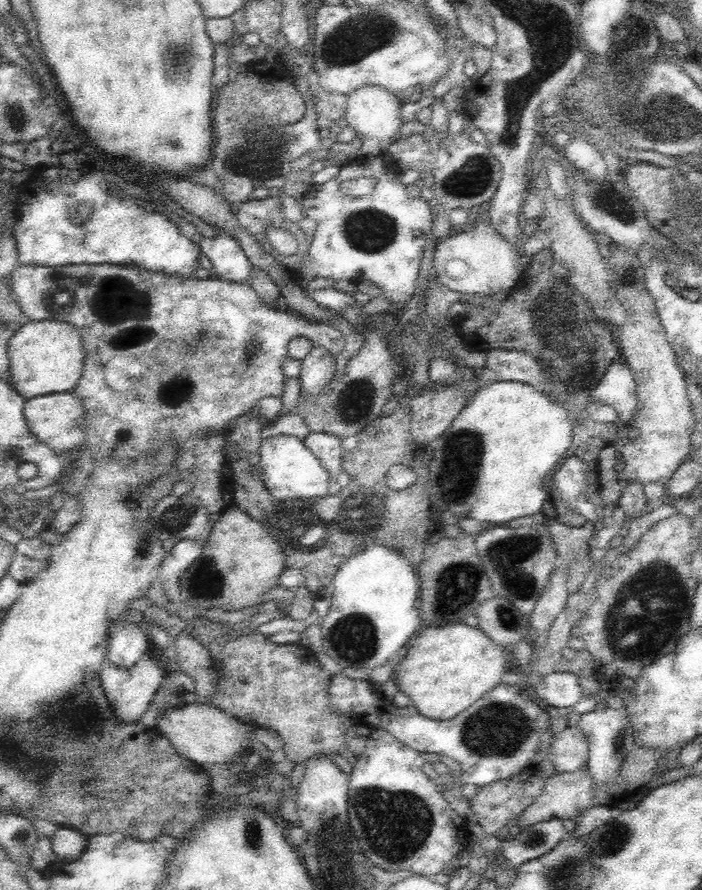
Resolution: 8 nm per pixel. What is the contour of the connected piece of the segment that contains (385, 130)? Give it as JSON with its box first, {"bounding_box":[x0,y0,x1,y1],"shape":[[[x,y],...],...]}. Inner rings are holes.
{"bounding_box":[345,85,402,140],"shape":[[[365,85],[347,97],[345,118],[361,138],[386,140],[402,126],[402,103],[386,88]]]}

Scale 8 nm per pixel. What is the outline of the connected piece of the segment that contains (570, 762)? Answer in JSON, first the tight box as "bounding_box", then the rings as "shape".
{"bounding_box":[548,727,589,773],"shape":[[[566,727],[553,736],[548,748],[548,759],[554,763],[557,773],[574,772],[587,764],[589,744],[585,734],[577,727]]]}

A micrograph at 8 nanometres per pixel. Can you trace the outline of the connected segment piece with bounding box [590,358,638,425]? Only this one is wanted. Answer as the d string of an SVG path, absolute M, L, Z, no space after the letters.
M620 358L612 361L600 382L594 387L591 402L609 404L617 412L617 420L624 425L636 414L638 397L636 381L630 367Z

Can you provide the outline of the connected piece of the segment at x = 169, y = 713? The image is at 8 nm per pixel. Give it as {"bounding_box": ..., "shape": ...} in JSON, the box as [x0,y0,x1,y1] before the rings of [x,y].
{"bounding_box":[158,701,254,765],"shape":[[[197,701],[186,706],[168,708],[162,716],[158,716],[158,731],[172,743],[174,750],[200,765],[210,762],[226,764],[248,745],[249,736],[254,730],[252,724],[243,723],[206,702]]]}

